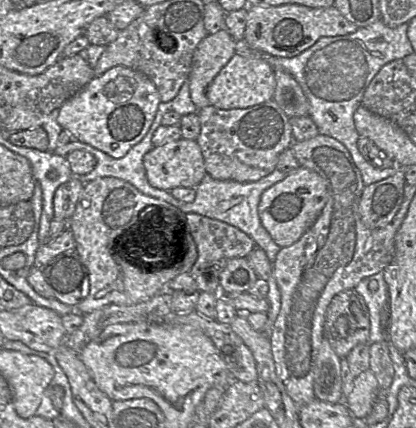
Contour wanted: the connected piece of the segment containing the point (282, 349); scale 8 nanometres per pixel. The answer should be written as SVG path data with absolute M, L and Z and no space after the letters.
M319 133L308 140L293 141L290 148L300 166L321 176L327 196L312 225L296 242L281 247L272 263L281 309L268 336L276 373L288 395L301 407L315 399L315 367L331 300L343 290L354 289L363 278L383 271L393 257L398 228L392 222L380 228L368 228L363 224L358 205L364 183L358 167L341 142Z

